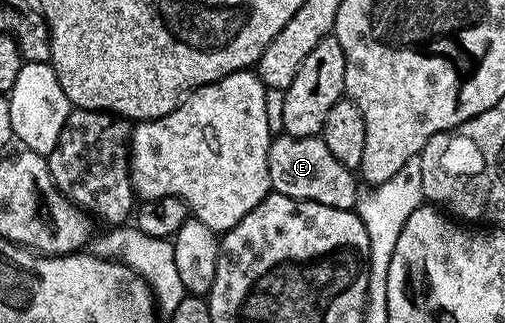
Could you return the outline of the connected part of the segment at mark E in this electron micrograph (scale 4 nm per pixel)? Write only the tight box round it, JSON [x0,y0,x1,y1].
[268,133,360,210]

